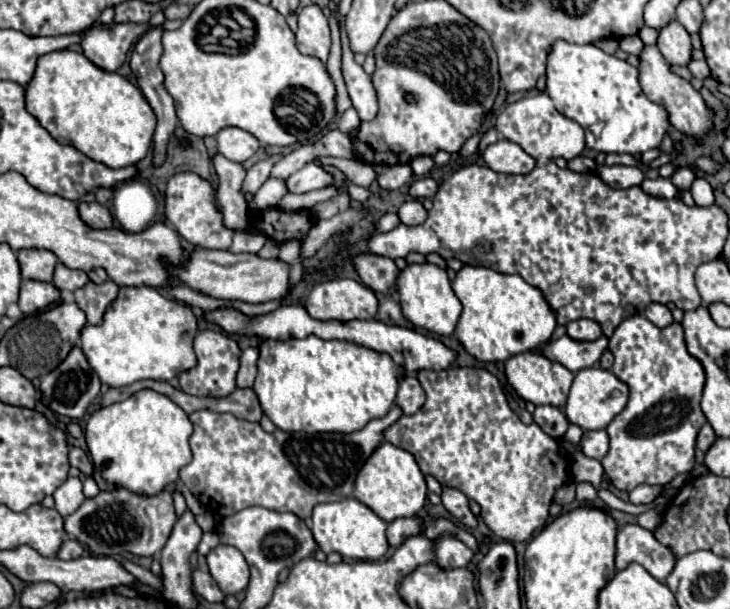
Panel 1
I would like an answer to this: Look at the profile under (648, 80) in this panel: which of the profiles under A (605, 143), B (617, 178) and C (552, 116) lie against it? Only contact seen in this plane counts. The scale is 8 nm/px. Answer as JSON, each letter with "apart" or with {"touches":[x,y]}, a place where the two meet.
{"A":{"touches":[653,100]},"B":"apart","C":"apart"}

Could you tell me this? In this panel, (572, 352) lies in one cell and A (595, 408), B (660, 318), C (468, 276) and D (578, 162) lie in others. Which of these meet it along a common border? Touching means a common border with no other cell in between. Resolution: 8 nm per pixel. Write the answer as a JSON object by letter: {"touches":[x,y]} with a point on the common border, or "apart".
{"A":{"touches":[587,367]},"B":"apart","C":{"touches":[544,344]},"D":"apart"}

